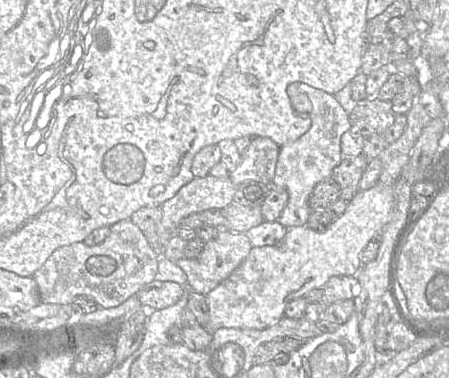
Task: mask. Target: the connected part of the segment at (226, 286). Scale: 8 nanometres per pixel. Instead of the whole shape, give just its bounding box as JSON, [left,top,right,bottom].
[206,182,394,331]

